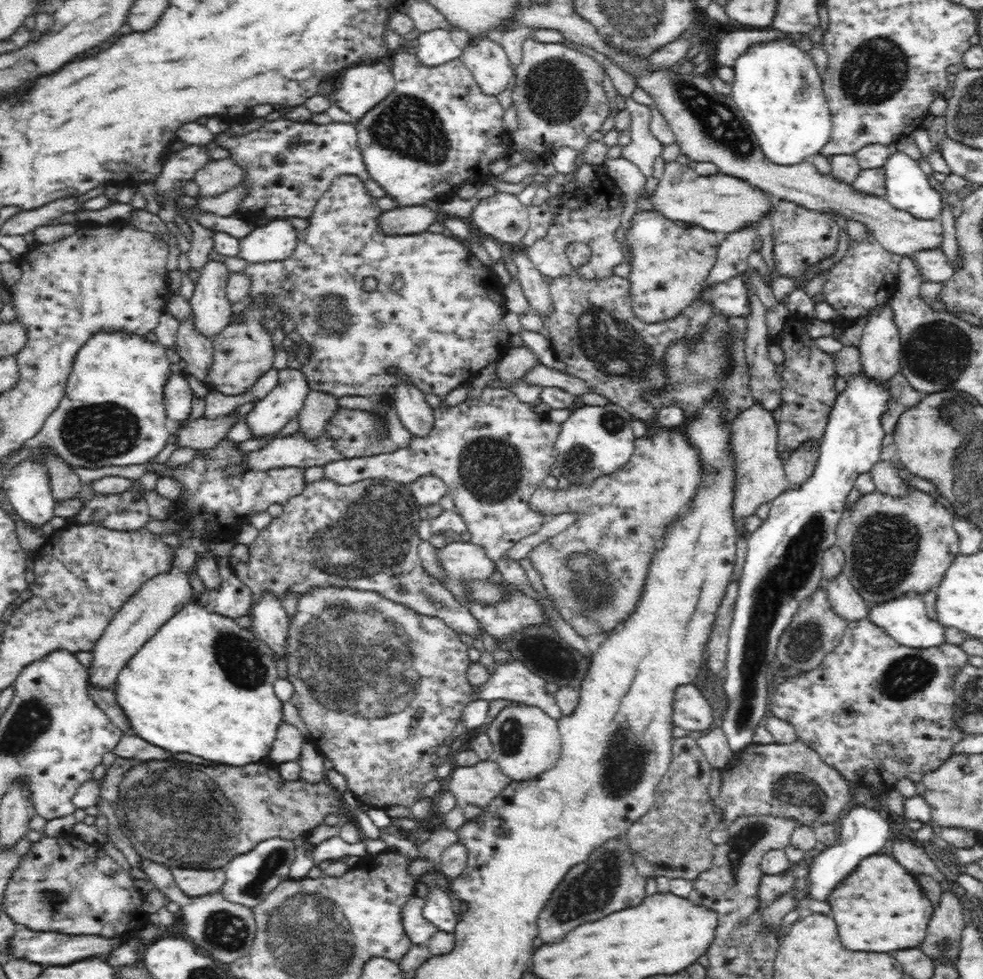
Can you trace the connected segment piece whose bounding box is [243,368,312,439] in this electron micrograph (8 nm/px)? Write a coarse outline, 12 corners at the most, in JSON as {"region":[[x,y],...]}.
{"region":[[298,369],[279,384],[243,421],[250,439],[276,438],[302,410],[309,383]]}

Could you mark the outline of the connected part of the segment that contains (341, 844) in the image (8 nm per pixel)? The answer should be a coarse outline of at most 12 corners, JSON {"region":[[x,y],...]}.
{"region":[[334,836],[317,844],[306,855],[318,866],[323,861],[338,861],[349,856],[368,857],[360,840],[348,844]]}

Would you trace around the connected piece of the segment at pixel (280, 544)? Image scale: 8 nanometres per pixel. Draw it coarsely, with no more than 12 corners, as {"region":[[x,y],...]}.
{"region":[[320,478],[231,559],[283,602],[370,590],[484,631],[425,571],[407,485]]}

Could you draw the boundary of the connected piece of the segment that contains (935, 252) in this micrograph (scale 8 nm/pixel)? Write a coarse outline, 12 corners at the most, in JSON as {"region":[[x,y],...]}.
{"region":[[940,248],[912,260],[926,281],[942,284],[953,264]]}

